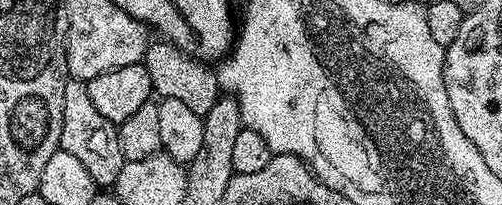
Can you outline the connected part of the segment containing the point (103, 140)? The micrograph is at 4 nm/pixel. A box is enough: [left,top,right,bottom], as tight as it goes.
[59,80,124,187]

